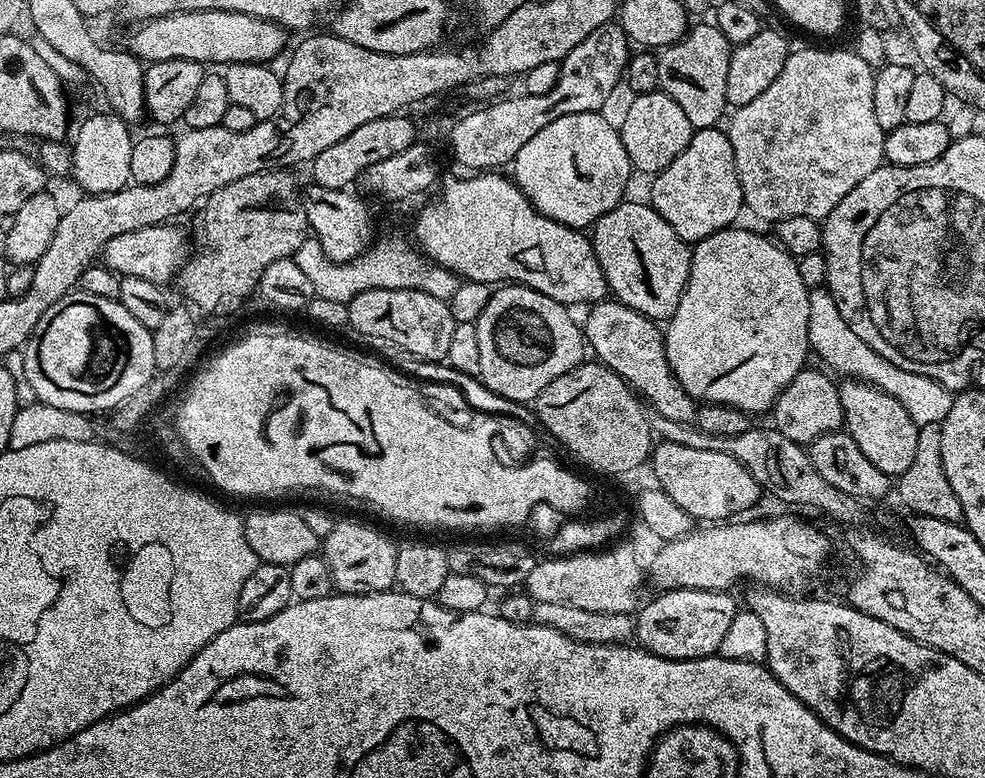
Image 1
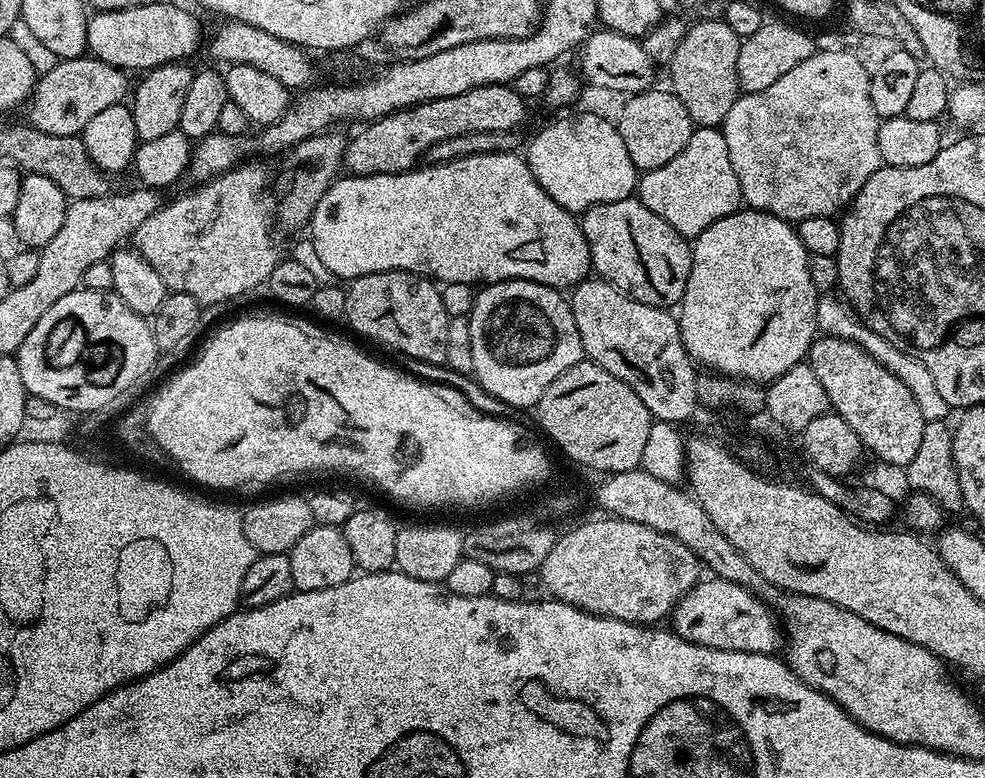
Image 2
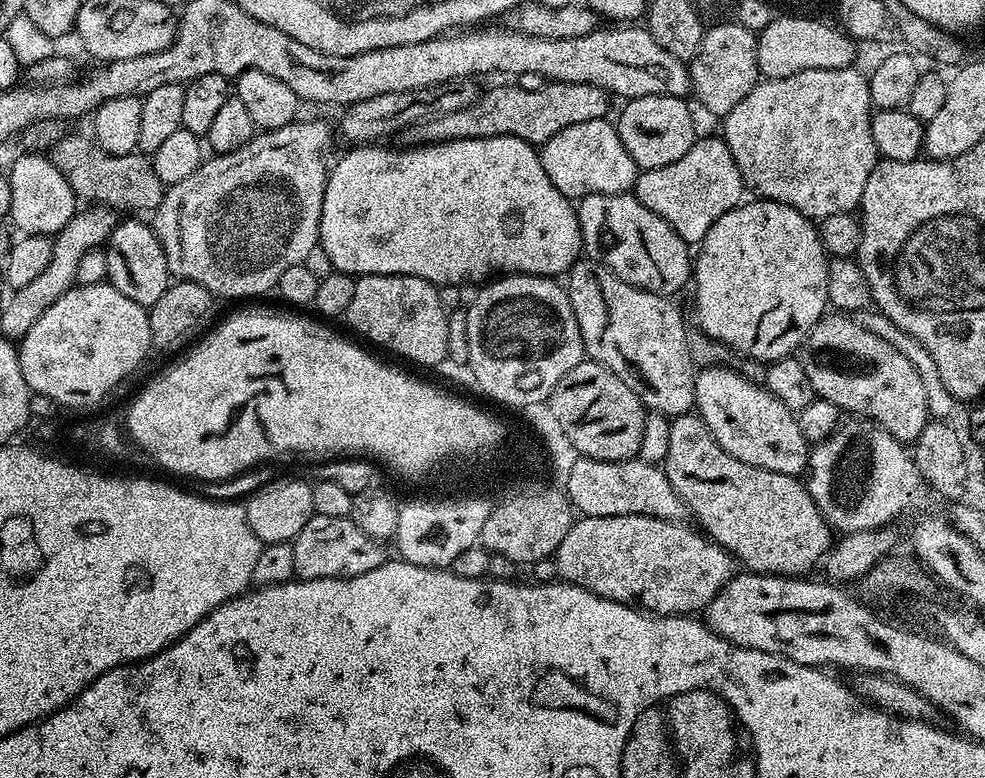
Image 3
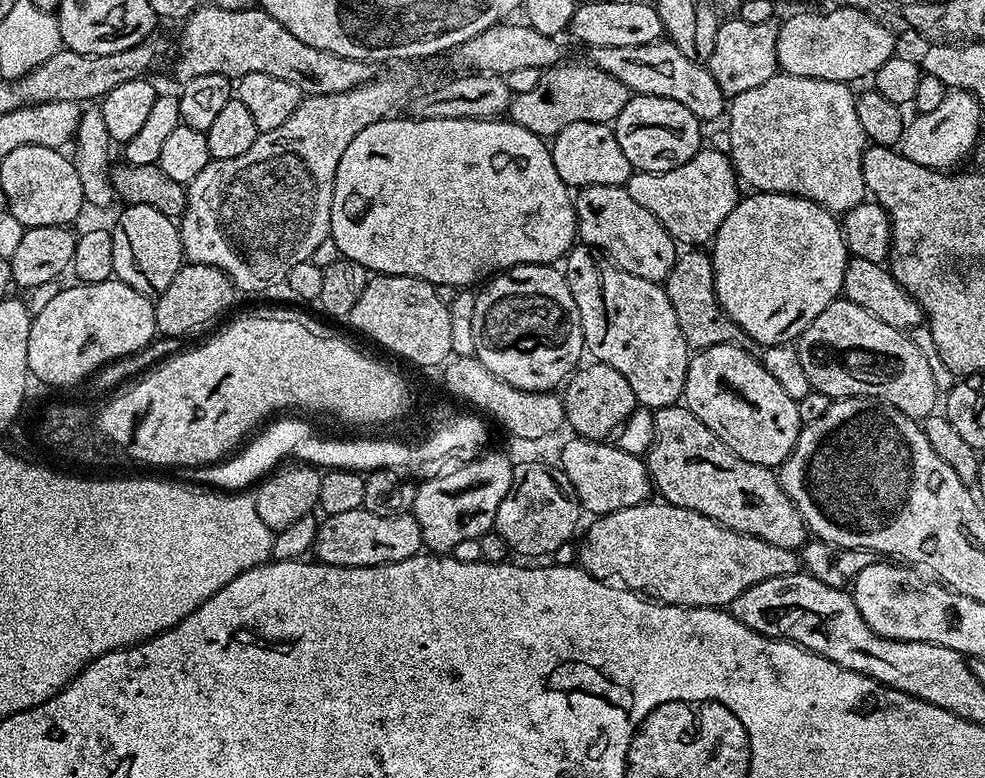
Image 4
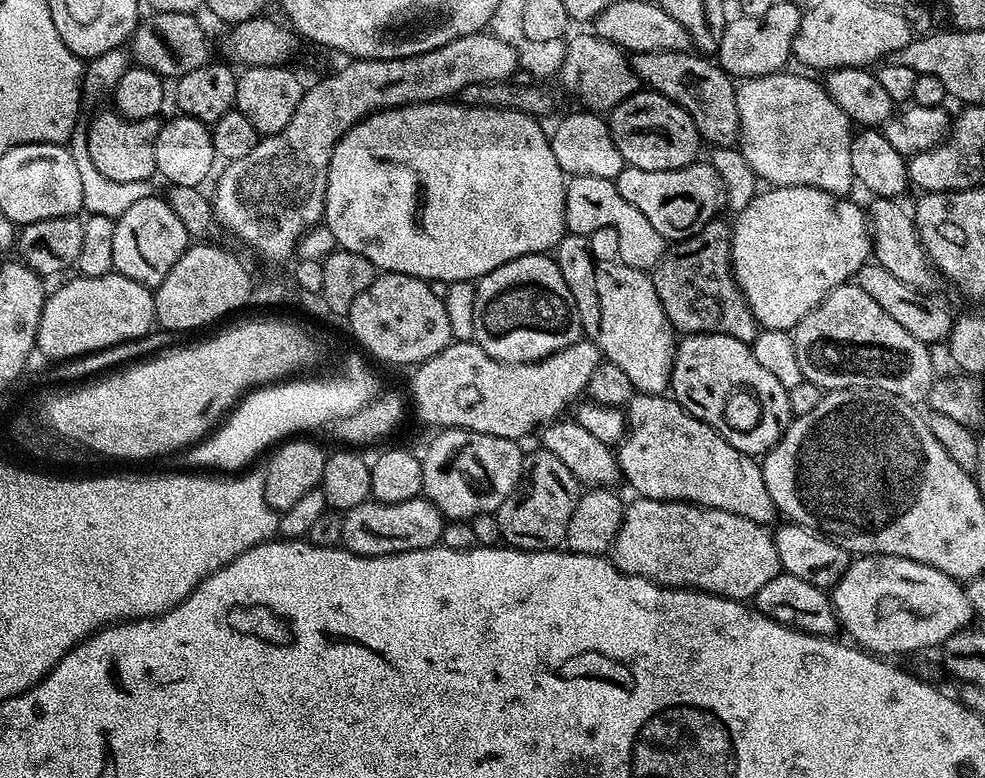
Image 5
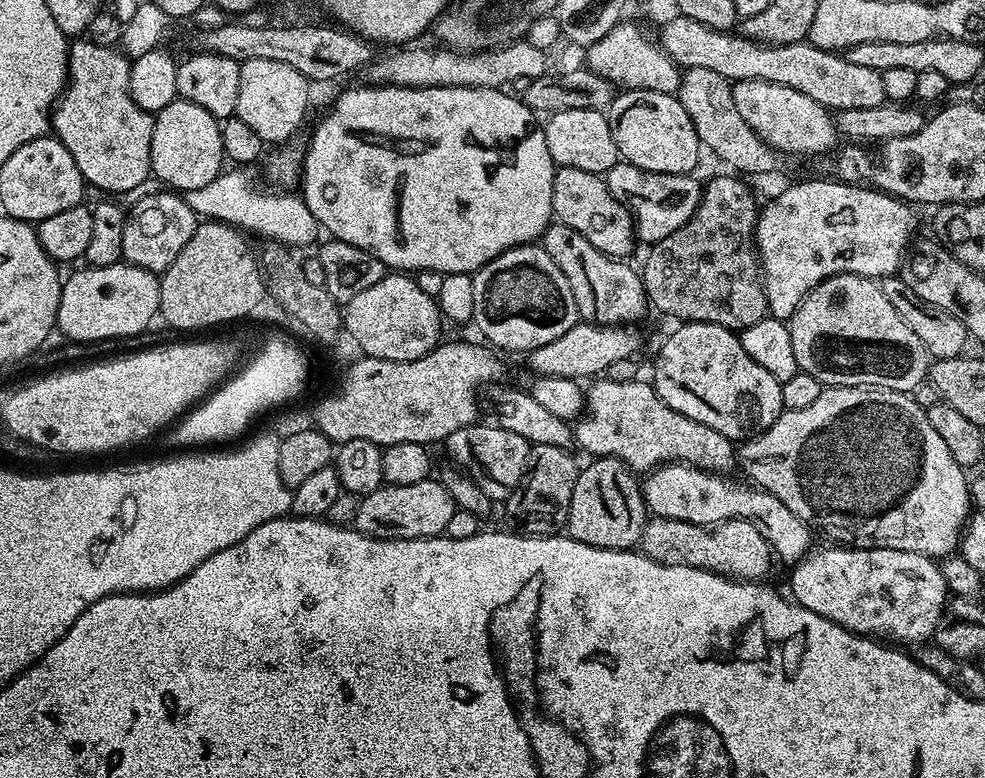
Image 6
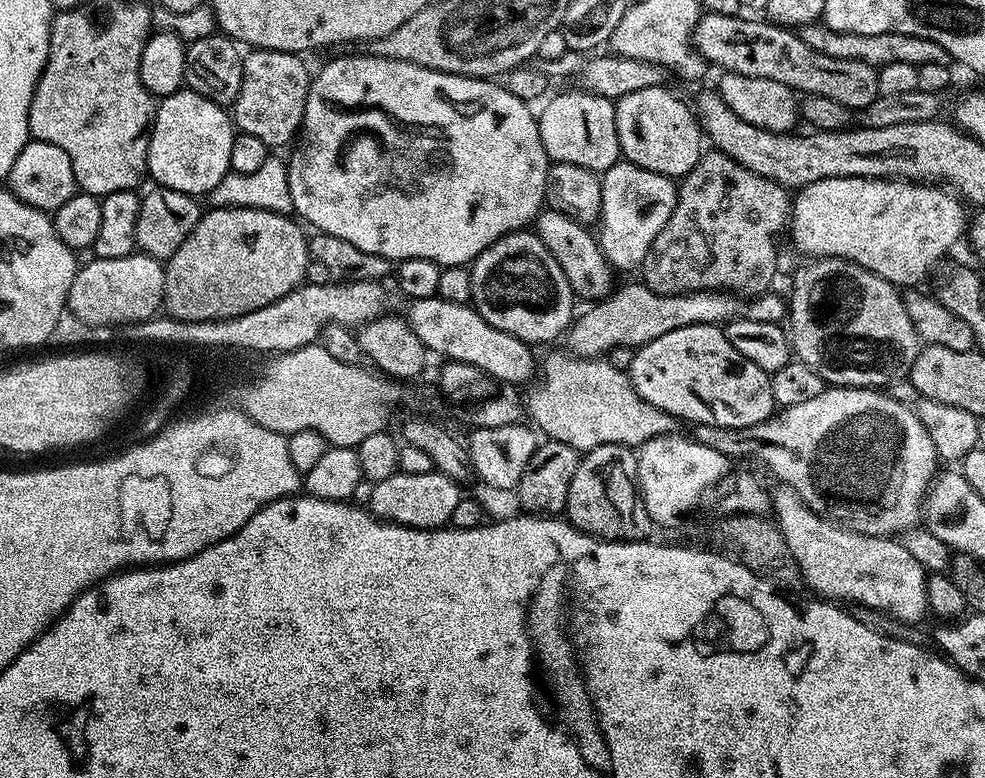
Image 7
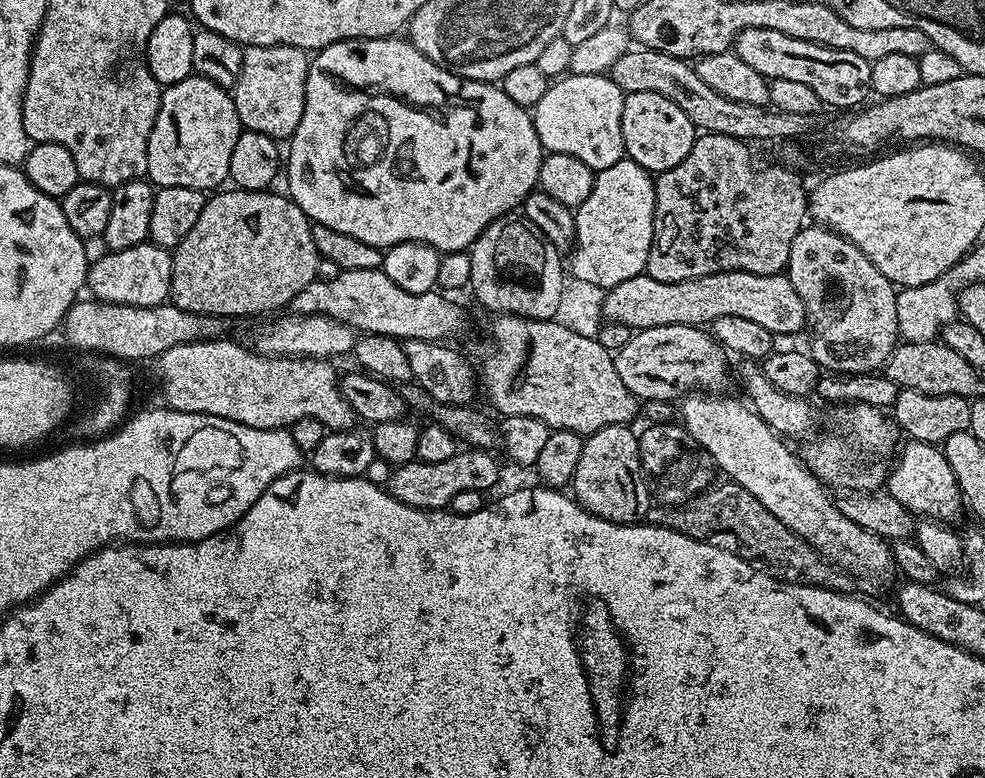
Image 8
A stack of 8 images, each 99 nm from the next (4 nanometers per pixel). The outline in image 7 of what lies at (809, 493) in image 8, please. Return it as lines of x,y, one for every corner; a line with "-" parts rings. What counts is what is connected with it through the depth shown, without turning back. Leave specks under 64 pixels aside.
783,486
777,489
770,496
774,523
785,536
786,546
797,562
801,581
805,585
808,583
817,597
848,606
861,604
876,612
889,612
904,624
918,623
924,612
926,616
929,611
928,576
899,539
858,534
830,520
823,520
803,504
794,490

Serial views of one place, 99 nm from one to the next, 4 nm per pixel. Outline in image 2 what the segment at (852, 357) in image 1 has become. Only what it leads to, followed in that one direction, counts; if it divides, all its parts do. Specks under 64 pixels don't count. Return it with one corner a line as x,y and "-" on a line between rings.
824,294
817,299
816,327
825,336
836,336
839,340
849,340
852,344
857,344
862,350
866,350
866,354
870,354
870,358
874,358
874,362
886,366
886,370
890,370
890,374
894,374
894,378
898,378
898,382
903,382
906,390
910,390
910,394
914,394
914,402
918,402
925,421
947,421
949,419
950,409
942,399
942,394
934,382
934,377
930,375
930,370
926,370
926,366
922,366
922,362
918,358
906,354
902,350
898,350
898,346
886,342
886,338
882,338
882,334
874,334
874,330
870,330
870,326
863,324
860,317
852,311
851,304
845,302
839,295

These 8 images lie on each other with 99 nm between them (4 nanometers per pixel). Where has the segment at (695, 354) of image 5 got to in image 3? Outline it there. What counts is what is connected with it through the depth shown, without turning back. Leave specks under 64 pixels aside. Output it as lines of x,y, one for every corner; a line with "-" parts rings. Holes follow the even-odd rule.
706,368
696,373
695,411
712,437
722,446
722,450
734,453
739,460
762,470
774,470
797,478
808,471
810,448
804,440
799,419
778,398
768,393
767,387
755,384
744,376
739,376
732,368
-
760,387
760,388
759,388
-
731,400
744,400
736,408
736,417
732,420
-
792,419
792,420
788,420
-
733,424
732,432
736,441
728,437
728,427
-
797,440
800,444
792,444

